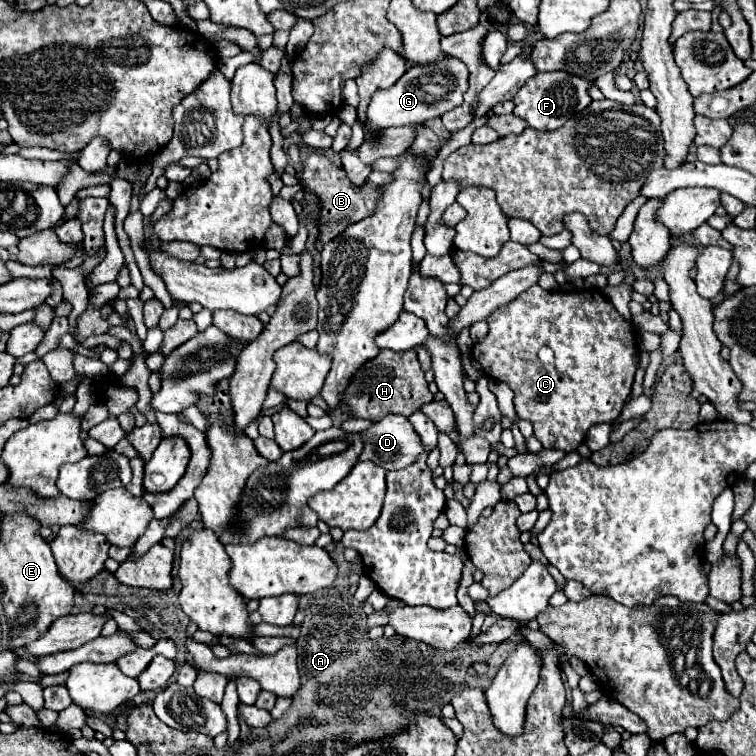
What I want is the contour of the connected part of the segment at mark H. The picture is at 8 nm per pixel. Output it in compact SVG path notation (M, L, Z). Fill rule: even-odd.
M383 349L375 359L367 361L361 371L351 379L351 385L343 397L343 403L351 407L355 417L379 421L389 413L409 417L421 405L431 403L433 393L425 381L425 371L417 361L417 351L391 351Z

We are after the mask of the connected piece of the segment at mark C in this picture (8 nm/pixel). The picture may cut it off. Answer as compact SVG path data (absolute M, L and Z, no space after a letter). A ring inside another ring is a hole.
M535 285L531 289L527 289L523 295L519 295L517 299L513 299L511 303L495 309L487 319L487 325L489 325L489 333L483 341L475 343L473 345L473 359L481 363L483 371L487 377L493 377L493 379L499 379L499 381L505 381L513 393L515 393L515 411L521 419L527 419L533 423L533 431L535 431L535 437L541 441L541 445L545 449L561 449L565 453L571 453L571 451L577 451L577 447L585 441L585 435L589 431L589 427L597 425L597 423L613 423L623 405L627 403L629 395L631 395L631 385L633 385L633 377L635 377L635 371L637 371L637 351L639 351L639 345L637 345L637 329L633 327L631 321L623 319L615 307L611 307L611 303L607 303L607 297L601 293L601 291L595 291L595 289L585 289L585 291L545 291L543 287ZM549 349L553 357L543 357L541 353Z

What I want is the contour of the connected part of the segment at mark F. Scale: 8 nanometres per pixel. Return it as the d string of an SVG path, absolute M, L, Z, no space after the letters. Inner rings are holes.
M555 71L555 73L539 73L535 79L529 79L521 91L513 97L515 109L513 113L529 123L533 129L559 129L565 121L569 121L575 113L583 111L589 103L591 97L587 95L587 87L593 85L593 81L579 79L577 75Z

